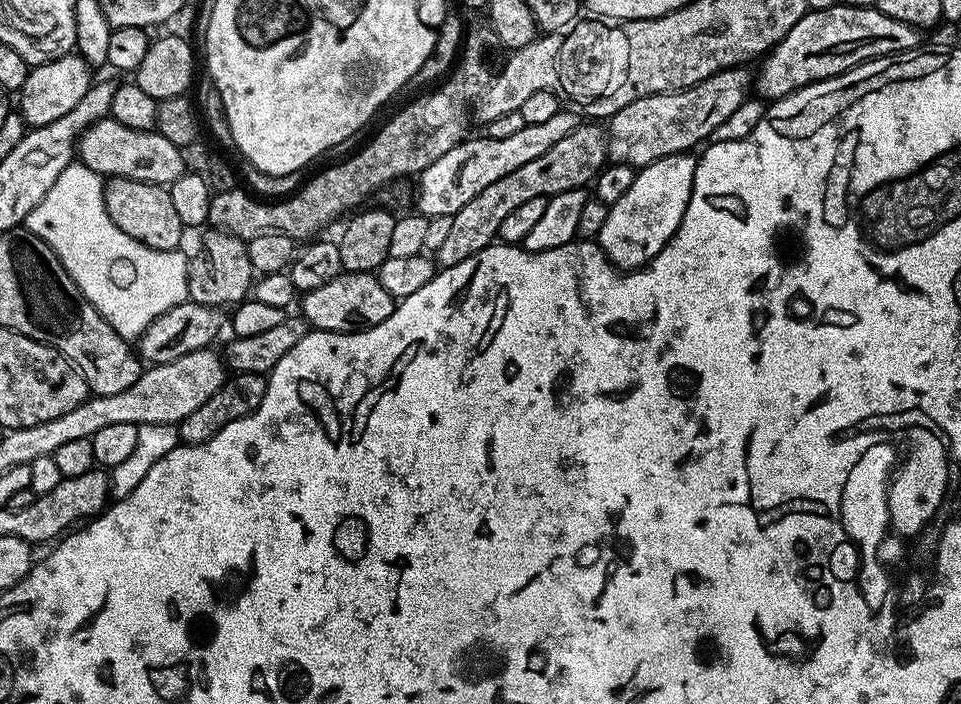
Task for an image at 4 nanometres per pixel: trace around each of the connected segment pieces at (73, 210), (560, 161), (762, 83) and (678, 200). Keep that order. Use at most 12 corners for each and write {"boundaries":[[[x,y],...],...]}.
{"boundaries":[[[73,162],[23,222],[125,338],[188,299],[189,257],[122,234]],[[580,122],[452,215],[434,254],[466,262],[530,198],[591,185],[608,138]],[[875,6],[809,10],[763,57],[780,100],[867,60],[921,47]],[[697,157],[639,169],[598,243],[621,270],[660,253],[686,214]]]}

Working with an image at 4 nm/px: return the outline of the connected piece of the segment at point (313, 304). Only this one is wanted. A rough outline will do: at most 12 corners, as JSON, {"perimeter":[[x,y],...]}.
{"perimeter":[[343,271],[303,293],[313,329],[359,332],[397,301],[375,274]]}

